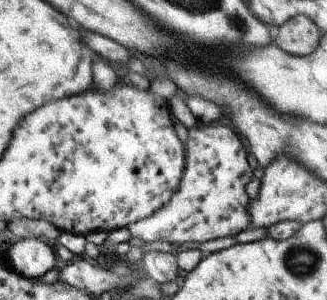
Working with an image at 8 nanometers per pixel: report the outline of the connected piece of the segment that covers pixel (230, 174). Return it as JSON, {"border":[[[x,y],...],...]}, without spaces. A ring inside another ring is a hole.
{"border":[[[198,123],[188,129],[183,145],[184,168],[177,189],[156,212],[126,227],[130,238],[137,237],[143,243],[205,243],[227,235],[235,238],[240,231],[249,227],[250,199],[245,186],[251,181],[252,173],[247,164],[248,151],[231,127]]]}

